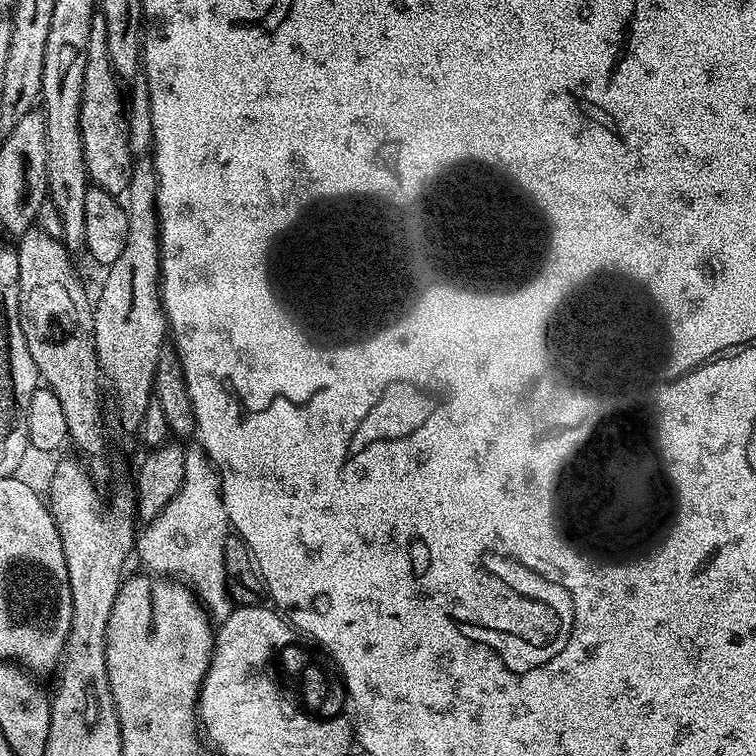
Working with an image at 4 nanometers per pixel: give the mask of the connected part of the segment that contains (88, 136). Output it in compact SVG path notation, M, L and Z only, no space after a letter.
M97 14L90 22L90 50L83 64L84 85L80 108L80 141L84 147L84 165L89 181L103 192L120 194L132 177L134 155L128 141L126 100L120 97L121 85L112 71L107 56L106 22Z

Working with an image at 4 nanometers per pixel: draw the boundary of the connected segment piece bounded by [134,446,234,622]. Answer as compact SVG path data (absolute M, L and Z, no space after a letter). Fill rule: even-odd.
M199 446L185 447L184 473L178 494L153 520L143 525L134 545L134 556L156 578L175 578L196 593L205 612L213 621L225 620L234 607L228 593L228 571L224 547L230 534L226 508L220 493L220 475Z

